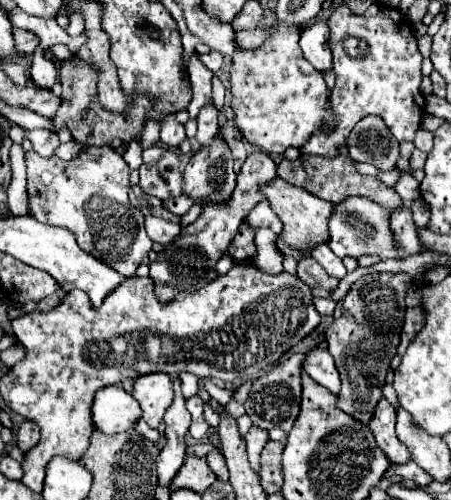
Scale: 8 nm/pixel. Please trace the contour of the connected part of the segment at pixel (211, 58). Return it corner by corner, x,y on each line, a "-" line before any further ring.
210,51
210,53
206,53
206,55
200,55
200,61
212,71
212,73
216,73
220,67
222,67
222,55
218,53
218,51

